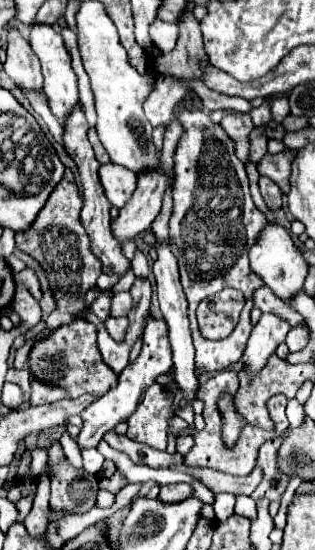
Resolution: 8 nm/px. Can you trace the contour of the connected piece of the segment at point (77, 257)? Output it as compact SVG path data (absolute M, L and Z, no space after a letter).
M66 169L46 207L38 213L34 227L30 227L26 235L16 235L16 247L34 257L50 281L50 291L56 301L56 309L46 319L46 327L50 331L70 325L78 319L86 319L86 313L90 311L90 307L86 307L86 291L96 285L96 279L102 273L102 261L90 249L90 239L86 229L82 227L80 211L82 197L74 173Z

